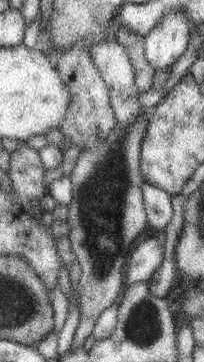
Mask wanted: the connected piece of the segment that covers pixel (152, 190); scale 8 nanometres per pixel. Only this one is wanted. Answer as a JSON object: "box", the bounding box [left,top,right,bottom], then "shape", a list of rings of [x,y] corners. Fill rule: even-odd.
{"box":[141,183,173,230],"shape":[[[147,183],[141,185],[141,193],[147,226],[163,230],[173,215],[170,194]]]}

